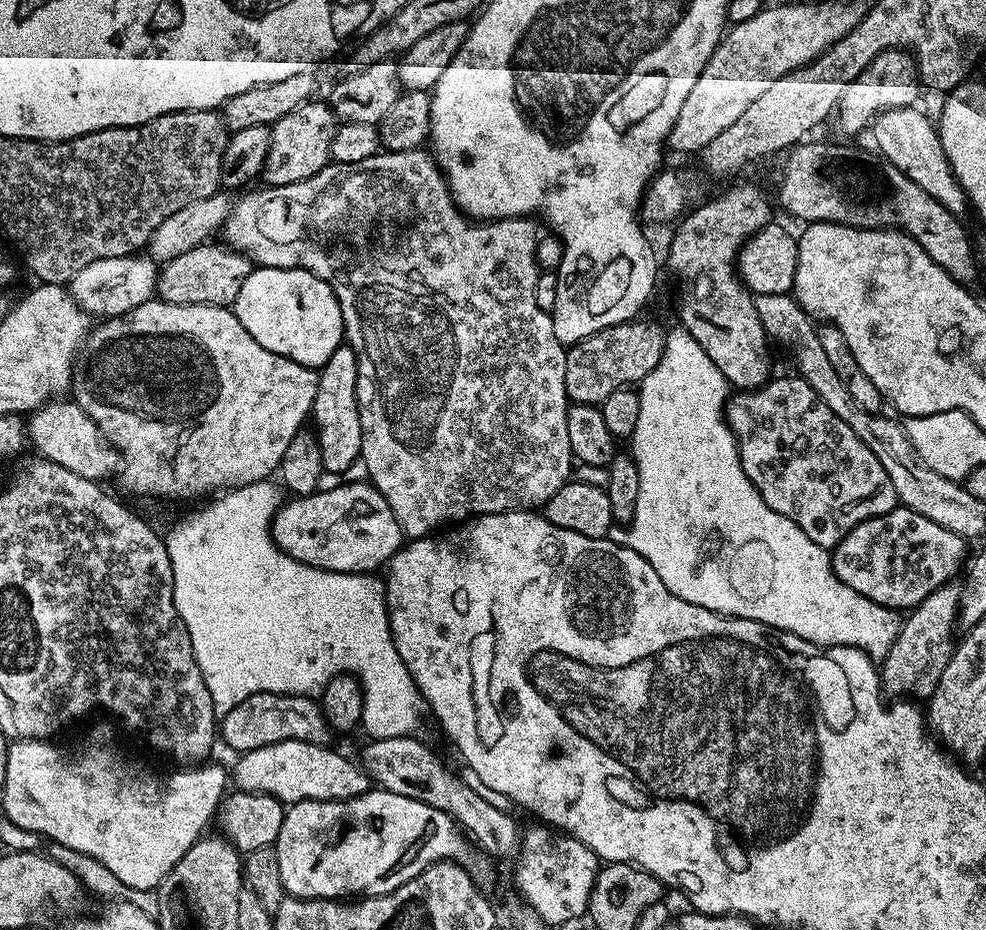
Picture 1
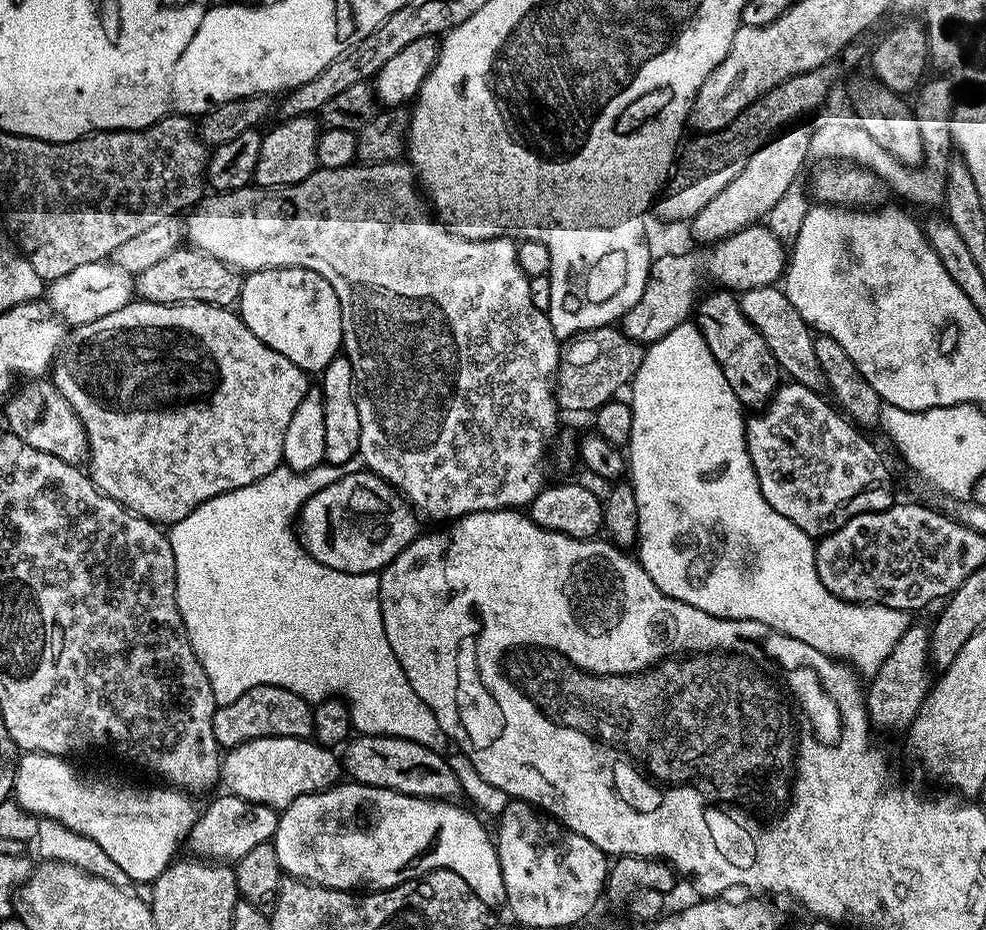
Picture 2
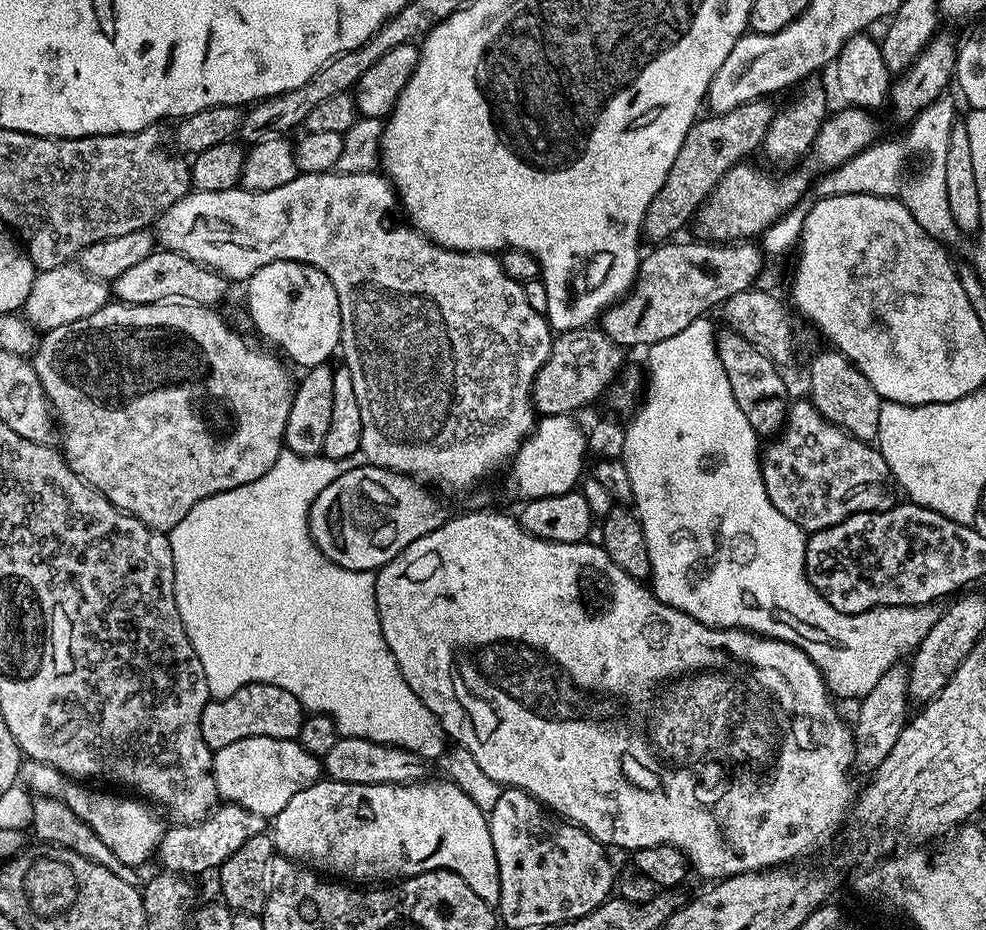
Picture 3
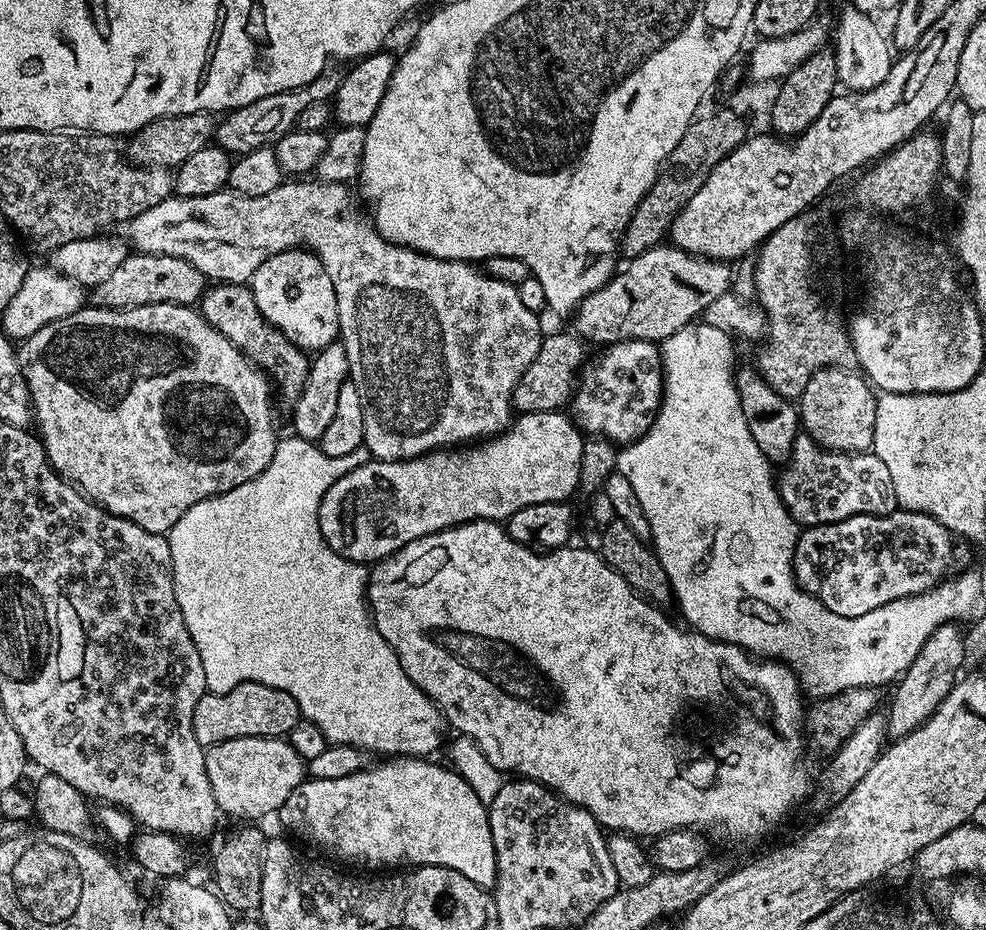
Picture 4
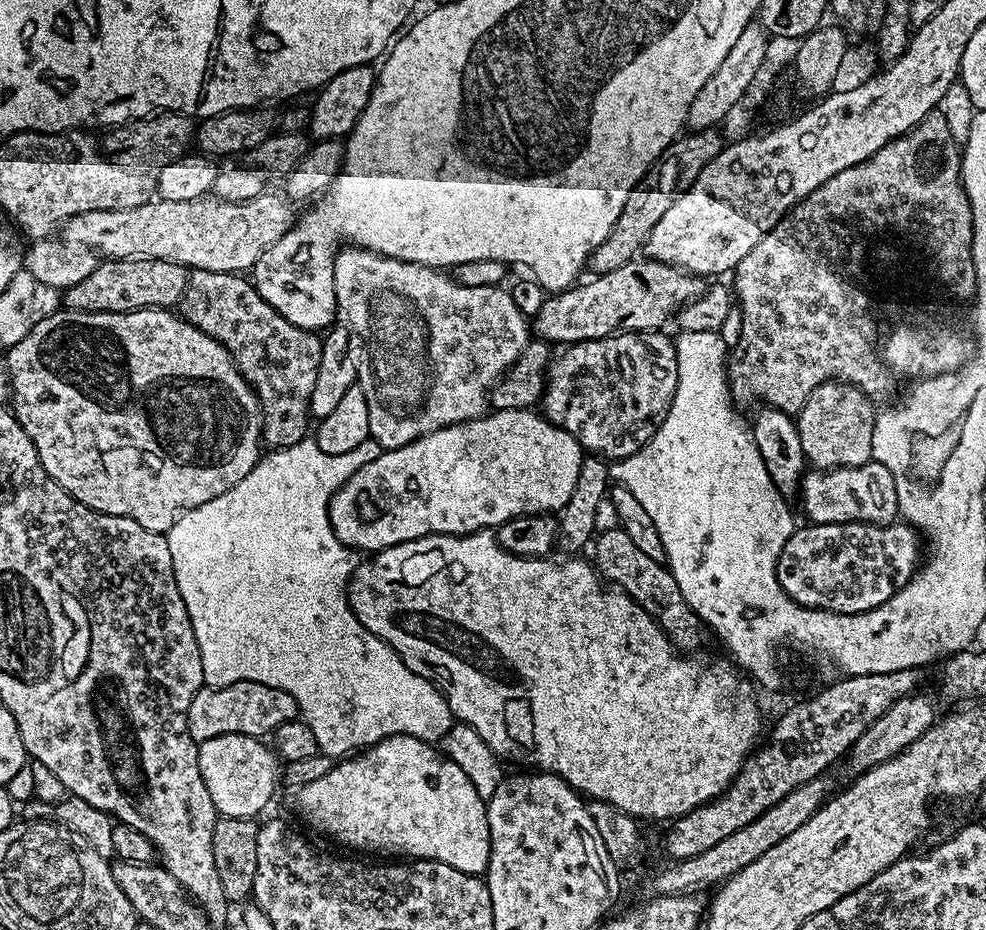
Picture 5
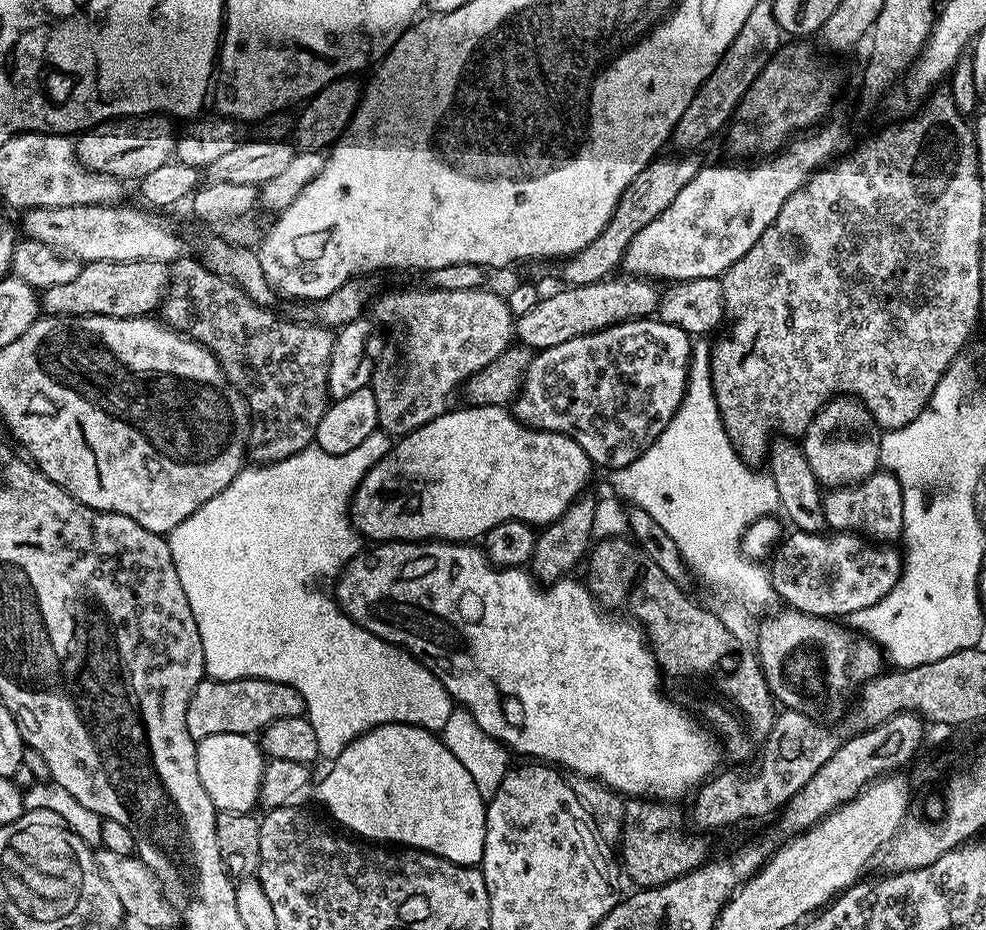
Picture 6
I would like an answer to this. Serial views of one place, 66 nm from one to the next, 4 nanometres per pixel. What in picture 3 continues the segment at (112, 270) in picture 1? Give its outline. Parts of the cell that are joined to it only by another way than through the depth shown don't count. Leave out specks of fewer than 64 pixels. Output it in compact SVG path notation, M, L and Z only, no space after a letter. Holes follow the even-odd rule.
M66 263L54 270L36 273L34 286L30 286L30 294L22 309L22 316L33 328L45 333L66 322L78 322L78 318L90 318L90 314L102 310L109 300L110 288L105 281L86 274L78 266Z

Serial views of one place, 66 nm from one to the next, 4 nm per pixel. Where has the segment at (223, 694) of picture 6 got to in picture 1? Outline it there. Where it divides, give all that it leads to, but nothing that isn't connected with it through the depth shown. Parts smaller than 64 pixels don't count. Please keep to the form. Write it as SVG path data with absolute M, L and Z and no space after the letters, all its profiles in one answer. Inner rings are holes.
M259 692L250 694L246 702L238 702L234 710L219 717L218 736L221 741L225 740L233 748L233 753L239 754L258 750L258 746L270 746L274 742L287 740L327 745L330 729L324 718L324 711L313 697Z

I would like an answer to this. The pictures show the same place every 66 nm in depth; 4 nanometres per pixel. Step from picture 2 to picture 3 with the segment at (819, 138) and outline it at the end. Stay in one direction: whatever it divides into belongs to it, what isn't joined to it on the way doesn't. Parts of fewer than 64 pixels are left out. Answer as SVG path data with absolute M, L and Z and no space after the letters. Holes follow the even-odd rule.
M950 94L939 96L923 108L910 122L905 138L898 140L879 139L863 149L845 165L827 171L820 186L821 196L870 193L875 196L894 197L906 206L914 220L926 234L948 248L954 248L962 233L951 216L947 198L946 157L953 124L958 120L956 106ZM918 154L924 158L922 170L905 174L904 157Z

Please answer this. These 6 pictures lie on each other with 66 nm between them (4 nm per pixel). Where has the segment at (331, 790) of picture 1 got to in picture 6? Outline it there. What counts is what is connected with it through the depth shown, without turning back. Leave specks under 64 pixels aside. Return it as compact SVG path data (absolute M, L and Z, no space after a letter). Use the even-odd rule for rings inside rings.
M210 734L196 746L198 778L217 812L252 812L257 807L266 757L251 735Z

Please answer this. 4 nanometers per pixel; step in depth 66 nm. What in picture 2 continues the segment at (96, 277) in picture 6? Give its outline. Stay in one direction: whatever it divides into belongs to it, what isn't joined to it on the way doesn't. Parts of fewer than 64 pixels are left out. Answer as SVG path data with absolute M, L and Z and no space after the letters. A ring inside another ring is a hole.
M191 246L176 248L162 262L154 262L138 273L134 292L139 299L155 304L213 304L219 308L232 308L239 301L242 276L237 269Z

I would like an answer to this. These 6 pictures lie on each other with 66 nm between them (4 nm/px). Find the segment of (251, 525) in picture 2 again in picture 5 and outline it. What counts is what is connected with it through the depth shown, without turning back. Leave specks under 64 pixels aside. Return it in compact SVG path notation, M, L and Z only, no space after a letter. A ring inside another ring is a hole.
M306 438L289 448L277 448L261 455L260 460L226 494L182 514L178 522L166 533L168 545L170 546L170 558L174 562L174 578L178 590L182 594L182 602L186 602L186 614L190 614L190 622L194 626L194 638L198 638L198 650L202 654L202 674L204 683L209 688L221 688L230 686L234 682L262 682L266 686L274 686L286 690L296 699L296 707L299 715L308 723L310 730L314 730L314 742L318 742L320 752L325 756L333 758L344 758L349 754L359 753L365 748L374 746L391 736L409 736L419 740L429 742L440 742L451 730L454 717L450 706L446 702L444 695L429 682L418 674L414 674L402 662L402 658L388 643L374 634L358 622L352 607L344 604L308 604L308 592L316 596L316 600L332 600L332 596L340 596L340 588L348 590L348 582L352 579L354 570L358 563L358 556L353 549L347 548L334 534L332 523L328 517L328 504L332 501L332 496L339 488L350 479L366 462L378 458L381 454L380 443L374 439L367 439L354 450L346 450L346 454L326 454L316 445L315 439Z

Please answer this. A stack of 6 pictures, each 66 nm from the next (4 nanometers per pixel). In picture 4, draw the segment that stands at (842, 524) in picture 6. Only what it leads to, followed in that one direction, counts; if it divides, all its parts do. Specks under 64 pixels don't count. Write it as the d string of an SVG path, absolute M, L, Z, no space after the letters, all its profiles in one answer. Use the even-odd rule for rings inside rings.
M807 434L797 436L792 453L779 469L778 487L784 509L800 526L838 523L839 520L854 515L890 515L898 508L894 494L894 478L890 478L886 462L882 462L882 458L878 458L875 452L830 452L812 441Z

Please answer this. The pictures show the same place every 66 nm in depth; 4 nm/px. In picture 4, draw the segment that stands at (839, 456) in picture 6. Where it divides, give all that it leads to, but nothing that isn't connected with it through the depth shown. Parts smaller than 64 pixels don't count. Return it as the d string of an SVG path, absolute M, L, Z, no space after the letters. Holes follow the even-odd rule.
M851 367L818 370L798 397L803 431L830 452L867 452L874 442L876 398L873 385Z

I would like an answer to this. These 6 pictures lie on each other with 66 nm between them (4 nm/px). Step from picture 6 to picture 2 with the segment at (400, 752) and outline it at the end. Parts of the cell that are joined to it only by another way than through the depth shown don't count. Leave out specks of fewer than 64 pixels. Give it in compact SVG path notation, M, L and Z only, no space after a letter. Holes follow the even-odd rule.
M337 782L331 788L324 788L320 792L302 794L302 798L294 798L294 802L290 802L290 806L280 812L280 821L276 827L274 837L278 862L281 869L289 877L306 880L308 883L316 884L322 888L339 888L341 890L394 888L399 884L407 883L409 880L419 880L427 872L433 872L439 868L449 868L454 874L458 874L458 878L462 878L462 882L466 882L466 886L470 886L470 890L474 890L474 894L478 894L478 898L482 898L482 902L486 902L486 906L490 910L503 909L507 905L508 899L506 898L506 882L502 878L502 866L496 853L496 841L490 835L489 829L488 832L484 829L483 824L480 822L481 817L475 811L469 810L470 812L467 812L466 809L459 808L458 805L459 803L446 800L427 800L421 796L407 796L389 788L375 788L374 786L366 786L355 782Z

